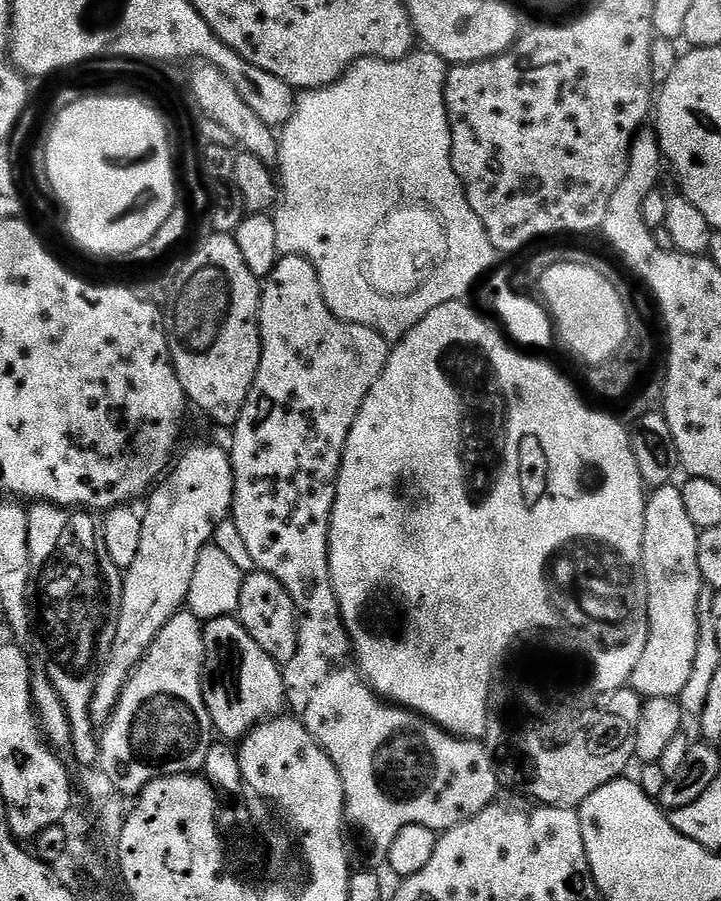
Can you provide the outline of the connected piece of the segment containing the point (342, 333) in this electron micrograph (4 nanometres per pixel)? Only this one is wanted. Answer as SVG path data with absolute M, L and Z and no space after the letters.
M281 256L280 260L274 266L274 270L269 276L263 277L262 287L260 289L260 365L258 366L258 374L254 378L254 386L250 390L250 394L246 398L246 406L242 410L242 414L238 418L238 422L231 429L232 432L232 448L230 447L230 455L232 457L232 473L234 474L234 494L232 495L232 510L230 518L237 526L238 531L242 534L243 544L247 547L247 553L253 558L255 567L261 572L270 574L274 578L278 578L278 582L282 582L282 586L290 594L290 598L294 602L296 607L296 618L298 621L298 650L294 654L294 658L290 658L290 662L283 665L282 671L284 673L284 694L286 697L287 707L292 707L291 715L297 720L301 720L306 726L306 730L320 745L326 750L328 757L334 762L334 766L338 770L338 774L342 778L342 790L344 791L344 814L349 825L353 824L356 828L361 828L364 831L364 836L368 839L368 844L372 847L372 860L376 864L383 865L388 859L390 854L390 846L394 843L394 838L398 838L398 830L402 830L406 826L426 826L430 830L434 830L438 834L449 832L454 826L458 826L462 822L466 822L470 818L474 818L474 814L478 814L482 810L493 807L494 801L492 800L496 796L496 780L498 784L498 773L494 763L494 756L487 752L486 749L480 745L481 741L476 738L465 738L463 736L456 736L453 732L447 732L445 728L437 726L433 720L428 719L426 716L420 715L419 712L412 711L411 708L401 708L399 704L391 703L379 696L373 690L368 681L364 679L360 674L359 668L356 666L354 659L354 653L352 650L352 640L348 637L348 631L344 628L344 623L340 617L340 607L338 606L338 598L334 594L334 586L332 585L332 579L330 578L330 558L328 557L328 529L332 527L332 511L336 505L336 483L340 477L340 467L342 466L342 458L344 457L344 451L346 450L346 442L350 438L350 430L354 426L354 418L358 418L358 410L362 410L362 402L366 402L366 394L370 394L370 390L374 386L374 382L378 382L378 378L382 374L382 370L388 364L388 353L390 351L389 341L382 338L382 334L378 334L374 330L370 330L366 326L358 326L357 324L351 324L345 320L337 318L330 306L326 306L326 298L322 298L322 286L318 282L318 274L314 270L314 266L304 256Z

